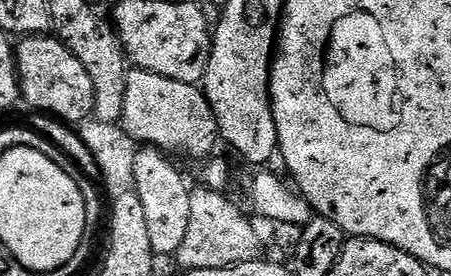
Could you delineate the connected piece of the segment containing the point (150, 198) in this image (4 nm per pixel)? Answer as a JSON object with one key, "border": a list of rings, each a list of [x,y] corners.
{"border":[[[143,150],[138,153],[137,165],[133,170],[133,191],[145,208],[153,252],[174,254],[185,242],[185,234],[189,234],[189,204],[193,188],[191,184],[187,185],[187,180],[179,173],[178,166],[166,160],[166,155],[150,156],[147,152],[150,151]]]}

